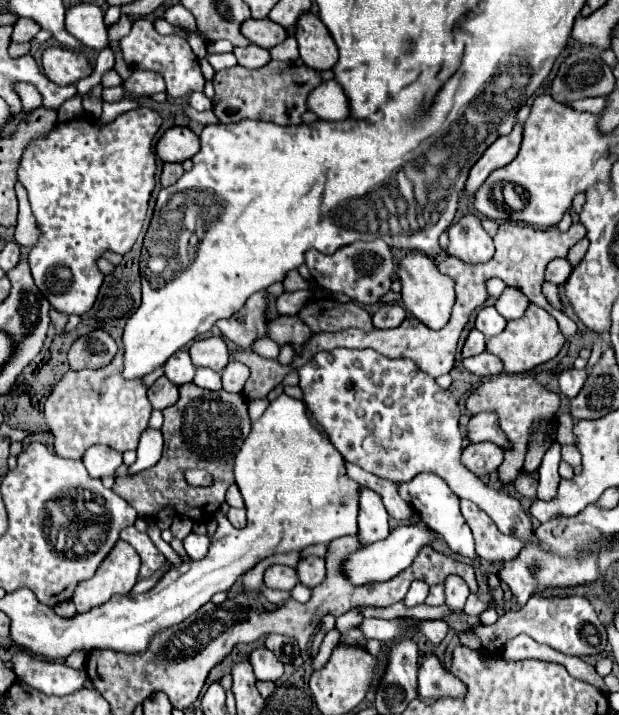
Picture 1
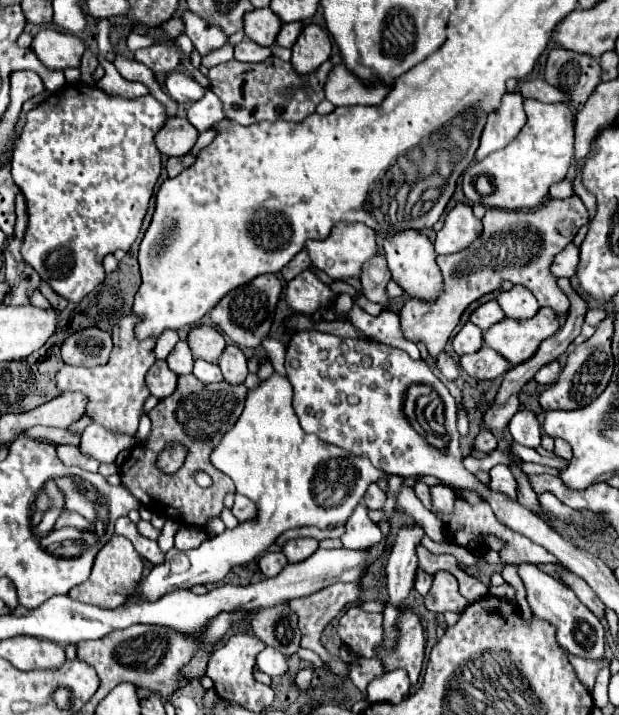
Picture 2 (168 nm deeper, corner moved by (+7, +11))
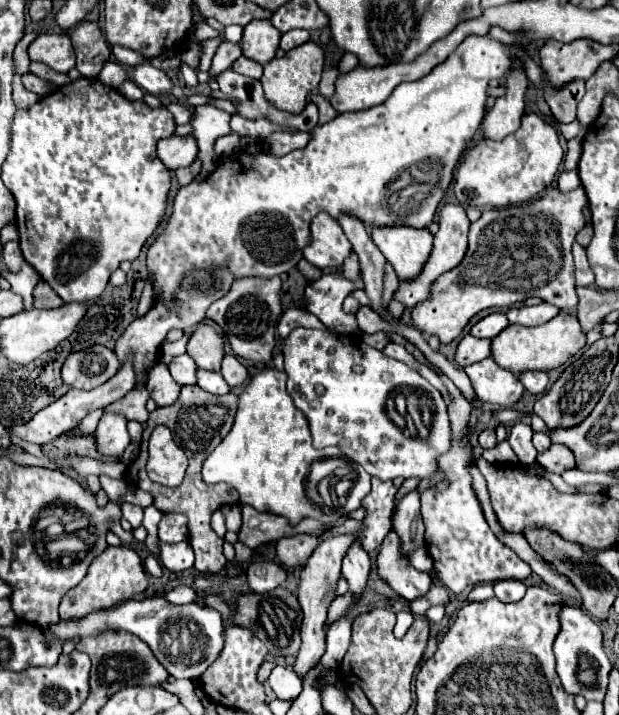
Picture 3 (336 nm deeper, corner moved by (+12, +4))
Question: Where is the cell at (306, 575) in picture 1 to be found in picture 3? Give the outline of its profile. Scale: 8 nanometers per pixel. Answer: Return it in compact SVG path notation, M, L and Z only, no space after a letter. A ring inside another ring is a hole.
M294 534L294 536L280 538L276 542L276 554L278 554L278 560L284 562L286 566L300 566L308 560L308 556L314 552L316 546L318 546L316 536Z

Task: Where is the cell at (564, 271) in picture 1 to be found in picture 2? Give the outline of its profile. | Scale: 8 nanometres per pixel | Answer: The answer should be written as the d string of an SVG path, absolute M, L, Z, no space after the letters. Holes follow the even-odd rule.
M569 243L559 255L555 255L551 263L551 273L555 277L573 277L577 269L577 261L579 261L579 249Z

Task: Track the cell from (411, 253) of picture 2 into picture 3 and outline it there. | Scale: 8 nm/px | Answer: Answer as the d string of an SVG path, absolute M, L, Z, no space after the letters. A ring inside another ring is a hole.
M378 226L372 228L372 240L394 266L400 280L416 276L432 250L432 234L428 228L418 230L412 226Z

